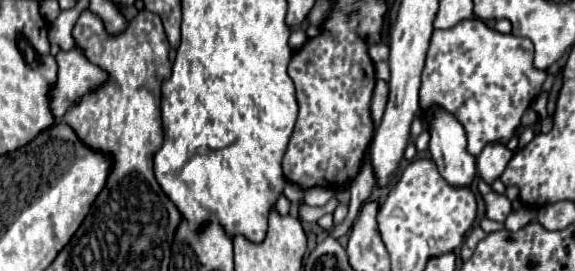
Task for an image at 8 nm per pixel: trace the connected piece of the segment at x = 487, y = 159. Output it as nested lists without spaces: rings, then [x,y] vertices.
[[[500,143],[486,145],[484,151],[476,159],[480,177],[488,185],[492,185],[504,173],[504,169],[506,169],[506,165],[508,165],[510,159],[512,159],[512,151],[508,151],[504,145],[500,145]]]

